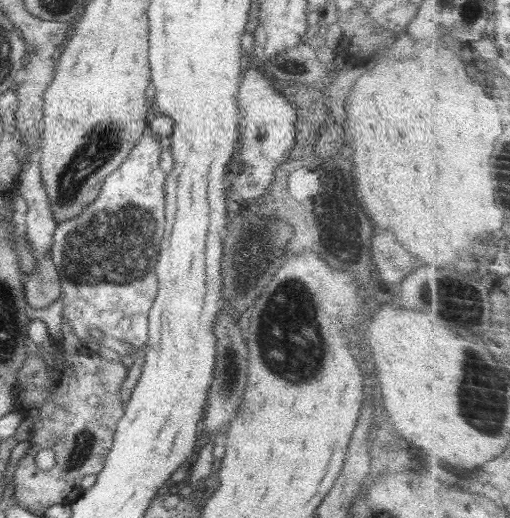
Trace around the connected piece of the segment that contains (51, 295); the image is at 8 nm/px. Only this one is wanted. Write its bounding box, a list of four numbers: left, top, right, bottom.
[23,258,60,309]

